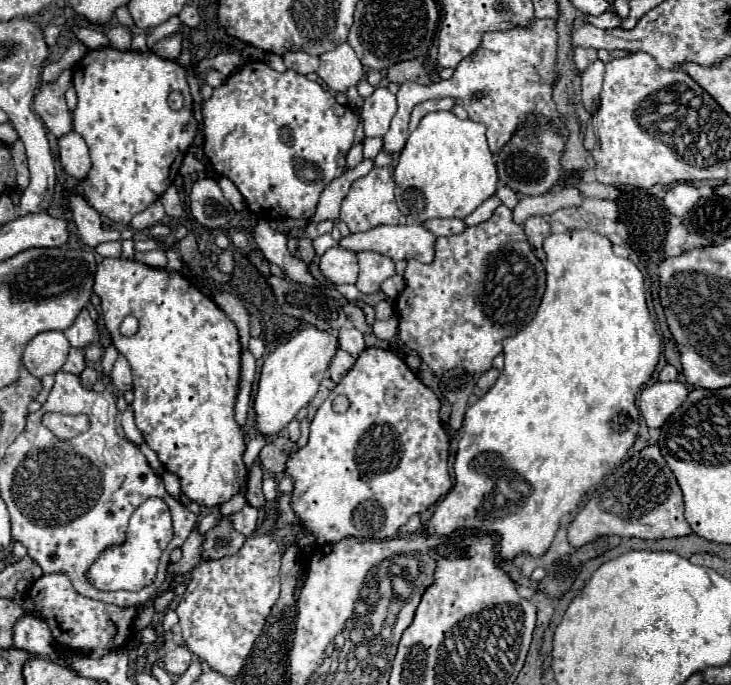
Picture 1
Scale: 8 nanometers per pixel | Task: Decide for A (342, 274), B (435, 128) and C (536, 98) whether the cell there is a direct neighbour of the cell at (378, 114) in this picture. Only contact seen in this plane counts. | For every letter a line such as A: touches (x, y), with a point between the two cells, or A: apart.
A: apart
B: apart
C: touches (390, 123)

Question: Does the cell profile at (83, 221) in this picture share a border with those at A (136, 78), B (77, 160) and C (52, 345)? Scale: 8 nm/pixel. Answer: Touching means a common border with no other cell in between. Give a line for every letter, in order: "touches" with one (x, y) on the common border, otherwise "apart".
A: touches (88, 203)
B: apart
C: apart

